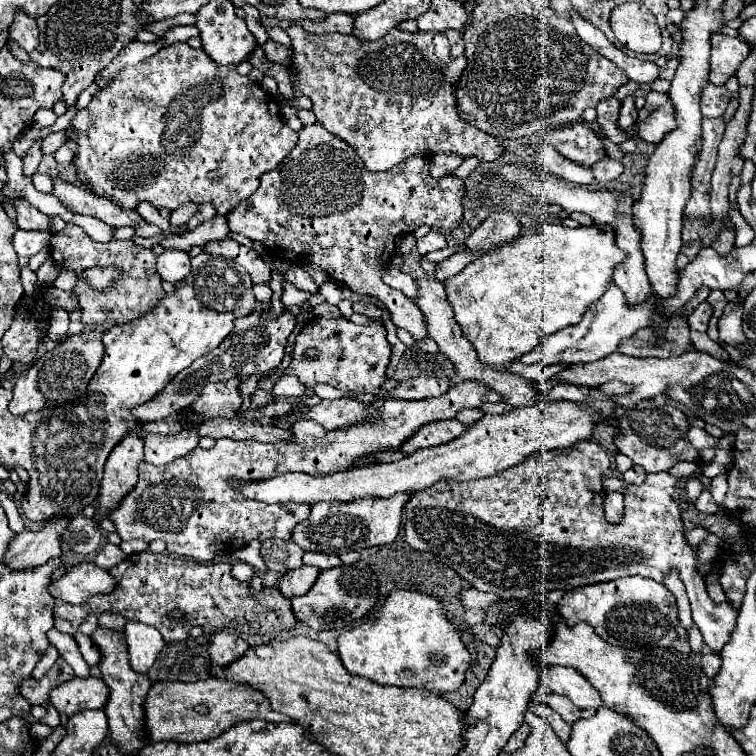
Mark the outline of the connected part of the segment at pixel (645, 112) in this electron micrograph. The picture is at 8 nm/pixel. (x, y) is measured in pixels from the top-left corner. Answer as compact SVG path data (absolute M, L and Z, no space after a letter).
M649 92L649 94L647 94L647 104L639 110L639 120L647 118L655 108L659 108L659 106L663 104L661 96L667 96L667 94L661 94L661 92Z

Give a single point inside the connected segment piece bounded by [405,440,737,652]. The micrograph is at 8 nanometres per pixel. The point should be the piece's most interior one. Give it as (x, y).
(540, 526)

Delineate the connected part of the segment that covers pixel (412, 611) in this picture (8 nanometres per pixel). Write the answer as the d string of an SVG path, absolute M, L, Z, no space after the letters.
M392 590L385 598L385 604L375 622L365 622L337 638L339 658L349 674L375 680L377 684L397 684L397 686L419 686L437 694L451 694L461 688L465 670L469 668L471 654L459 640L455 626L445 618L443 604L437 598L413 590Z

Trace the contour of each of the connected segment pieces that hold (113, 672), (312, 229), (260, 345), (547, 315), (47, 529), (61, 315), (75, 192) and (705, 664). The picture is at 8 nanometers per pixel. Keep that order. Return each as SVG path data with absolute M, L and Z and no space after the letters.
M97 626L97 630L91 634L91 640L101 654L101 660L97 664L101 670L101 678L109 686L109 700L103 708L109 720L109 734L123 754L141 750L145 746L143 744L143 700L147 690L151 688L151 680L147 674L135 672L133 666L129 664L129 652L127 652L127 642L123 632Z
M311 124L299 130L299 140L291 154L275 170L261 174L259 180L261 184L255 190L255 194L239 202L239 206L235 206L227 214L231 232L261 242L271 258L279 258L297 266L319 266L333 280L343 282L353 292L379 298L391 310L391 322L397 328L409 330L413 340L427 338L427 324L419 306L415 306L415 302L407 298L403 292L387 286L381 280L381 270L393 258L393 240L399 234L413 232L421 224L427 224L435 230L449 230L459 226L463 218L461 210L465 198L465 184L461 178L431 178L429 160L419 154L413 154L411 158L399 162L391 170L369 172L365 170L359 154L355 154L355 150L347 146L347 142L339 140L339 136L327 132L319 124Z
M283 312L275 320L263 320L259 314L249 314L245 318L235 320L235 332L231 334L231 338L225 338L219 348L215 348L207 356L195 360L187 370L181 370L165 386L165 390L161 390L155 398L131 408L131 414L139 422L163 420L167 416L175 416L183 408L189 408L191 402L195 402L195 398L199 398L201 388L207 382L231 380L231 378L235 378L235 374L263 374L263 372L275 370L283 360L287 336L293 332L293 328L295 328L295 316L289 312Z
M541 224L535 230L525 230L517 240L505 244L499 252L485 254L467 264L459 274L445 280L447 302L455 310L457 324L463 336L475 346L477 356L489 366L507 366L527 354L541 338L577 324L587 306L599 300L611 282L613 268L625 260L627 254L617 248L611 226L579 226L567 228L565 224Z
M51 518L39 532L21 532L11 542L5 562L13 570L45 564L49 558L61 556L61 536L69 526L69 518Z
M61 308L53 310L49 324L51 324L51 328L49 328L47 336L49 336L51 340L63 342L63 340L69 336L69 314L67 314L65 310L61 310Z
M53 178L53 194L63 202L63 206L75 214L89 214L113 228L133 226L137 236L157 236L161 230L153 224L147 224L135 210L125 210L113 204L109 198L97 196L89 190L83 190L63 178Z
M703 654L701 656L701 668L705 670L705 674L709 678L713 678L717 672L719 672L719 666L721 666L721 658L717 654Z

